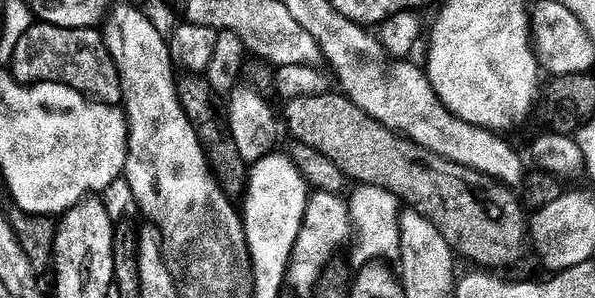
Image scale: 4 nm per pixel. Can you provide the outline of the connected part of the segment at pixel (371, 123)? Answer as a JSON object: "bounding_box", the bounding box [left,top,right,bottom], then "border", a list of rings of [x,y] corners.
{"bounding_box":[285,92,528,268],"border":[[[327,92],[315,98],[304,98],[291,102],[285,107],[286,118],[290,121],[290,130],[295,139],[311,145],[327,157],[335,165],[337,173],[347,174],[352,183],[375,185],[376,188],[387,190],[394,194],[399,203],[405,204],[411,211],[422,214],[448,240],[455,255],[475,262],[478,268],[502,266],[505,262],[514,262],[522,250],[522,241],[528,233],[528,214],[518,207],[514,194],[509,185],[495,182],[493,177],[468,169],[455,162],[444,160],[423,146],[417,146],[411,139],[403,138],[401,134],[381,126],[376,119],[365,110],[350,101],[349,97]]]}

